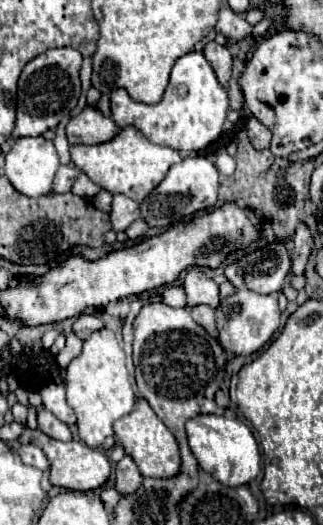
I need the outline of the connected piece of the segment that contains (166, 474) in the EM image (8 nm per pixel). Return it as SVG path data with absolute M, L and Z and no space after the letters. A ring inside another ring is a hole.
M141 400L135 404L135 410L123 418L119 418L113 424L115 438L123 444L125 452L135 460L143 476L151 478L173 478L179 474L181 468L181 456L179 456L179 446L175 436L169 432L169 428L157 418L157 414L151 410L151 406Z

